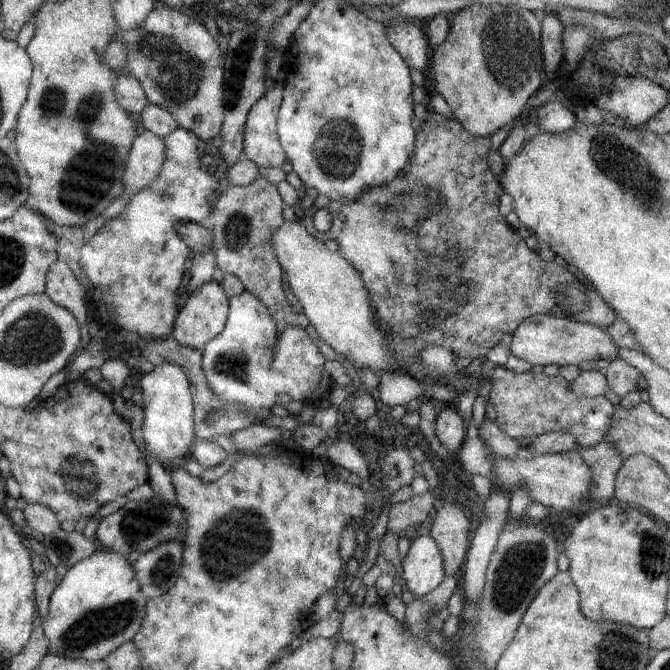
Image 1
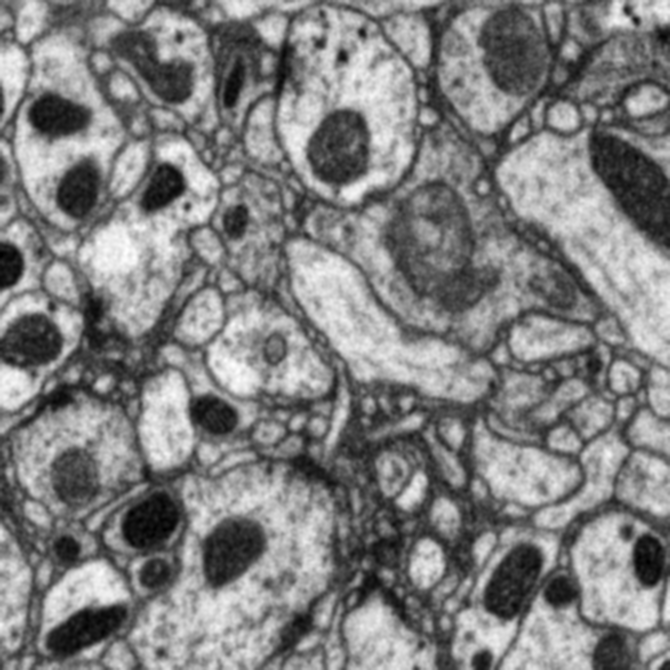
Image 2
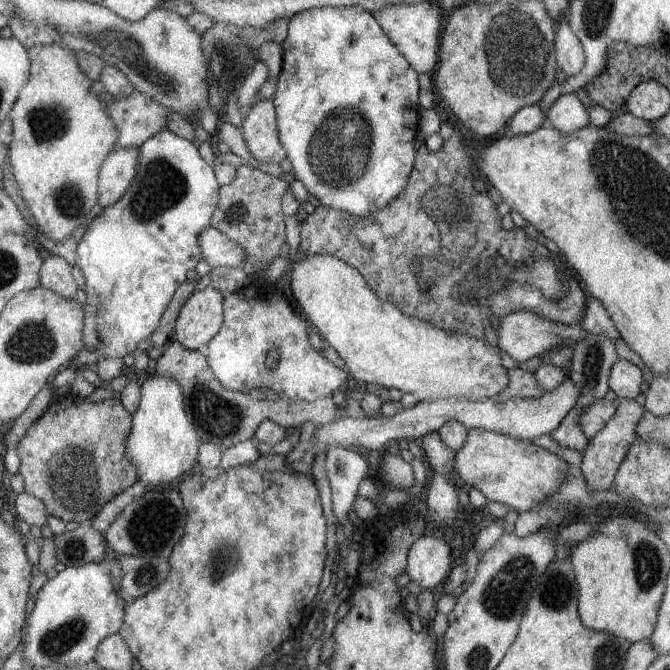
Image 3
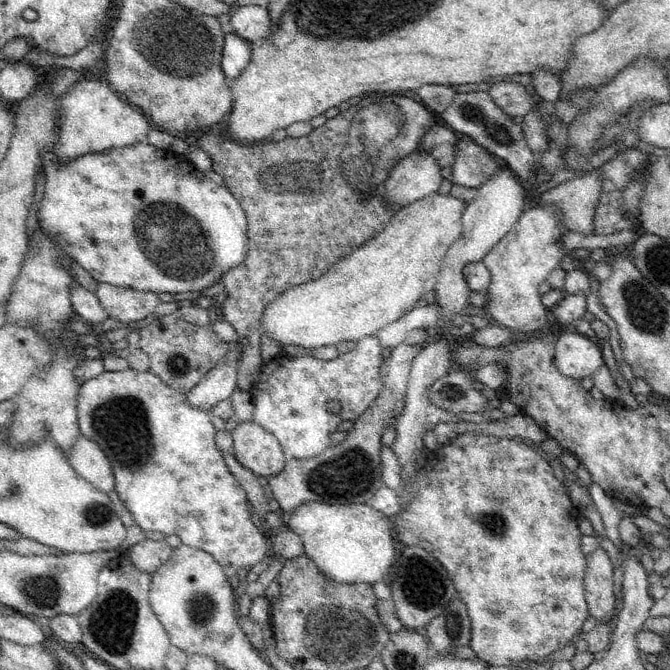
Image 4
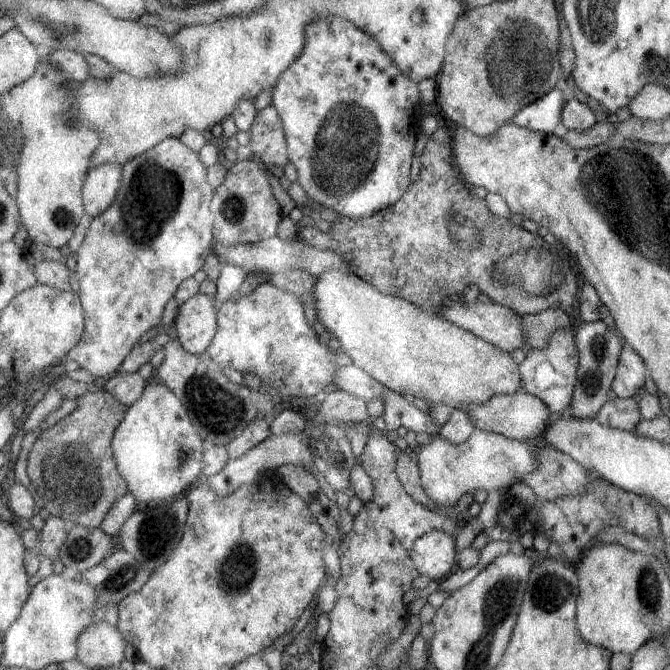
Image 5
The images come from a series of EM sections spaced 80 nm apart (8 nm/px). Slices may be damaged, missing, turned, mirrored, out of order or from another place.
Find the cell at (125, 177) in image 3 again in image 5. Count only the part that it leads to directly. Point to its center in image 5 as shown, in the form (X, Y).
(100, 187)

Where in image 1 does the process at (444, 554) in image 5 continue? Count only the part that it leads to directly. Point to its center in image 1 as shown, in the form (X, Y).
(423, 570)

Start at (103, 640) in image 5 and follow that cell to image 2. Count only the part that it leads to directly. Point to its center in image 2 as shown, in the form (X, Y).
(119, 659)

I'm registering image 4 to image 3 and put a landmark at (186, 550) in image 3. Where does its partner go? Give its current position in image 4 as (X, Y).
(455, 567)

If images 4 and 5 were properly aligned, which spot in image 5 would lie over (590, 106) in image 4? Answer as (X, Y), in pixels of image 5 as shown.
(657, 452)

